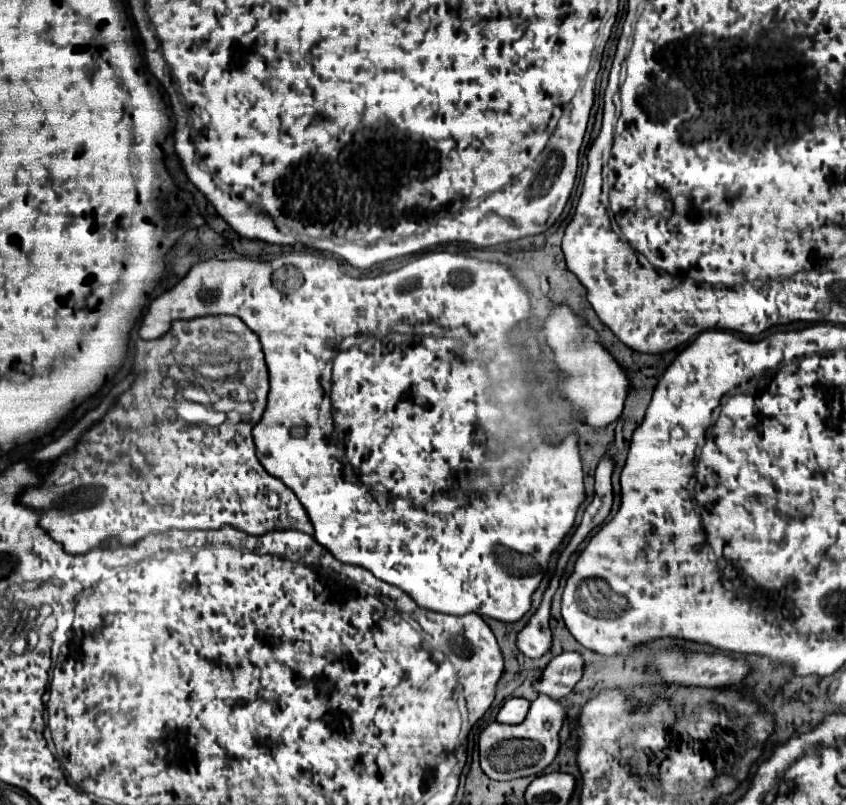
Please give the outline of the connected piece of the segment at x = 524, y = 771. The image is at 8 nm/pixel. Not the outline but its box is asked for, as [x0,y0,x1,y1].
[479,696,565,780]

